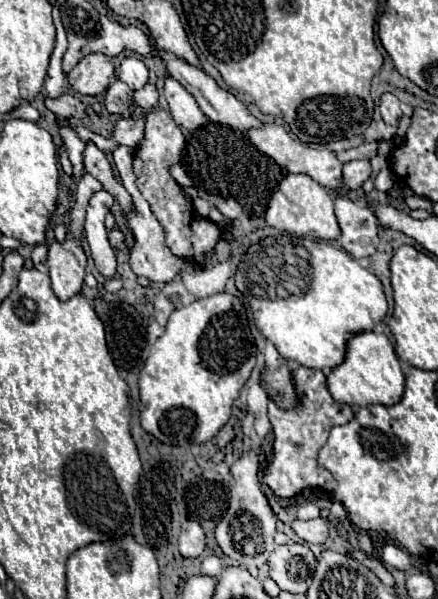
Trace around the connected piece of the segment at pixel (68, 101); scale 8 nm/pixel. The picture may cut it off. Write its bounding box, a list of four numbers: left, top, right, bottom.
[45,94,85,118]

